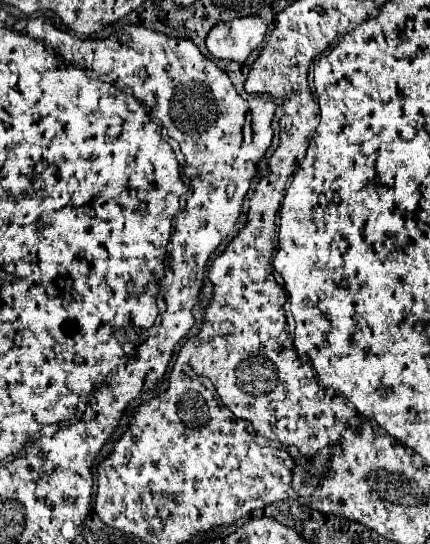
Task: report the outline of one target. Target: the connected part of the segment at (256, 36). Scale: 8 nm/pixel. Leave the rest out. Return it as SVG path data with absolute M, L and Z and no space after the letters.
M236 18L216 24L206 38L206 48L214 58L244 62L252 50L262 46L268 24L264 18Z

